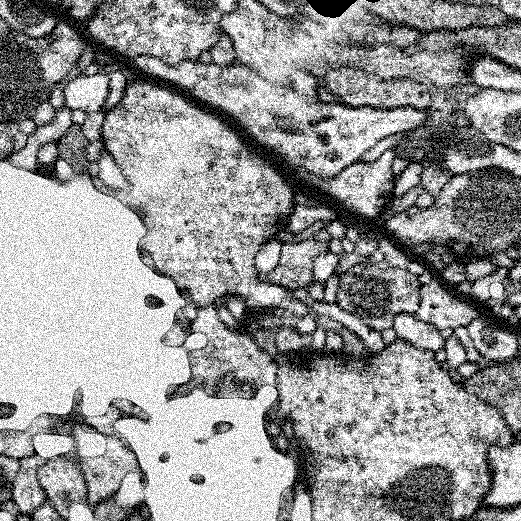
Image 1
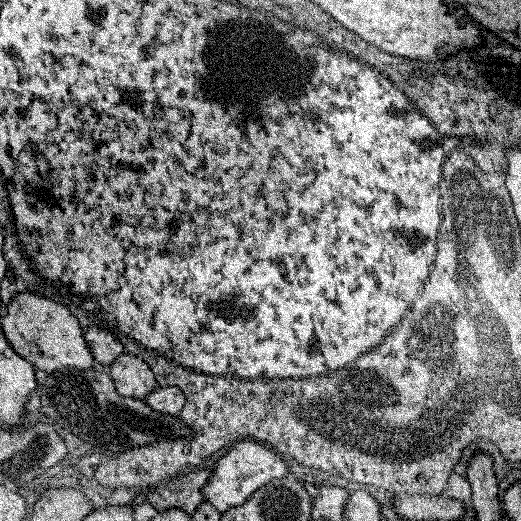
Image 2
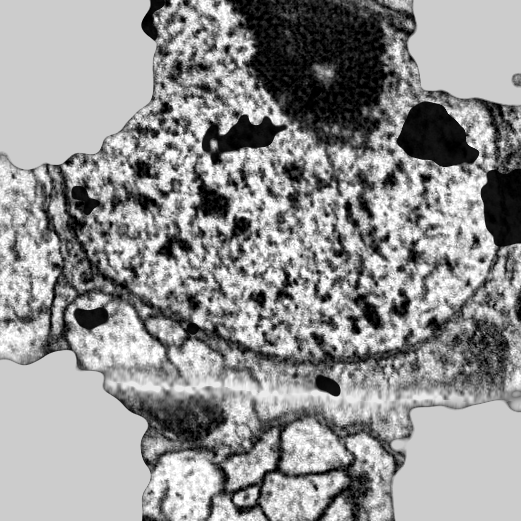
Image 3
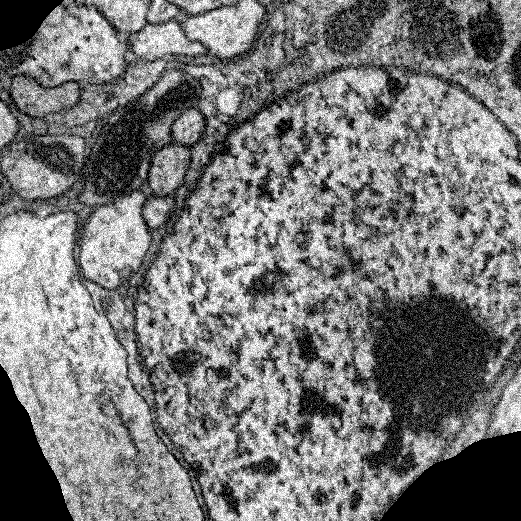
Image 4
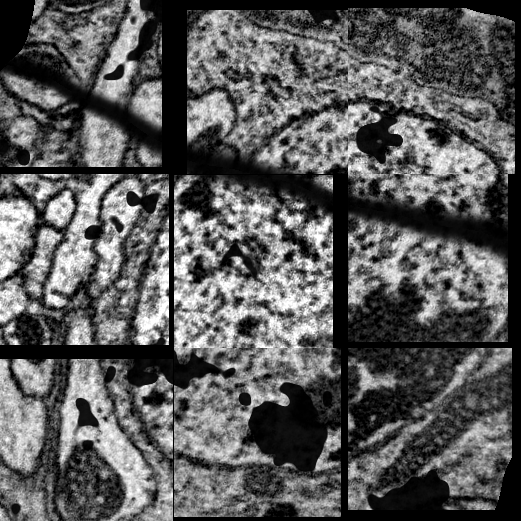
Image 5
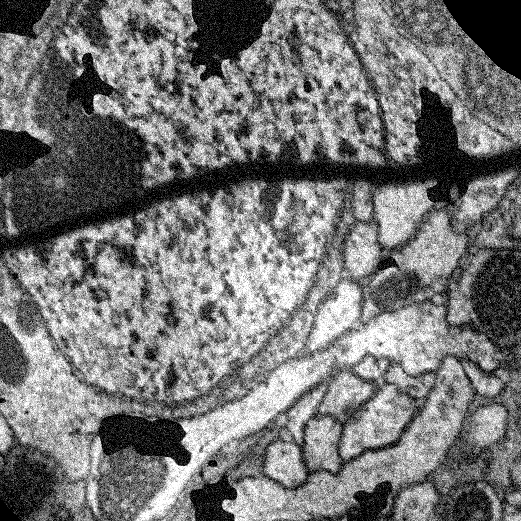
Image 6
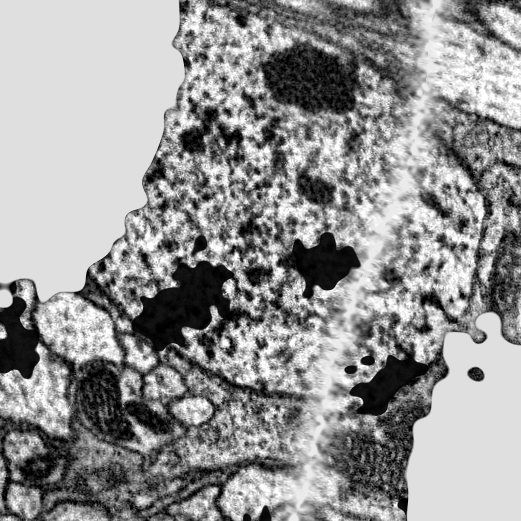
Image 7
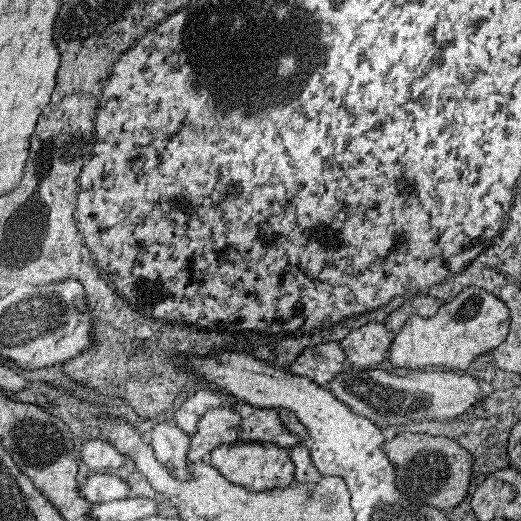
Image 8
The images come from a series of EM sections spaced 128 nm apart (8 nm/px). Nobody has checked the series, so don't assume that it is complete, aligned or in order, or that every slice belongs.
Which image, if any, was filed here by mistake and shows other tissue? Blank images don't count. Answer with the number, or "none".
1

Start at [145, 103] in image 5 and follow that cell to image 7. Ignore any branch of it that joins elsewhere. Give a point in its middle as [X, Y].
[71, 327]

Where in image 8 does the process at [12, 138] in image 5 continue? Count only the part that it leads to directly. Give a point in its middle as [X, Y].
[209, 505]

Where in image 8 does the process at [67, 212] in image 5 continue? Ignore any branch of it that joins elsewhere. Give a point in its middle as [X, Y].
[291, 422]

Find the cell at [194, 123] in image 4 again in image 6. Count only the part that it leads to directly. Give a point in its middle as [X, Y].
[336, 317]

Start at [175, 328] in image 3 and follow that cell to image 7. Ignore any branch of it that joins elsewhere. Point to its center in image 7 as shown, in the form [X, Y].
[139, 357]

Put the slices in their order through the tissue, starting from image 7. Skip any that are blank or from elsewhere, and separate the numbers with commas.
7, 2, 4, 3, 8, 6, 5

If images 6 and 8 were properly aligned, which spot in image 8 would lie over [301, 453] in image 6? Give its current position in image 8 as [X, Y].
[180, 423]

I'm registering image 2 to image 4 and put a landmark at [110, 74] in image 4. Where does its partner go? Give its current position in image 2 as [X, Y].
[133, 484]

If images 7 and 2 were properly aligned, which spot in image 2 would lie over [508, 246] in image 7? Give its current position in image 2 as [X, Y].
[466, 194]

